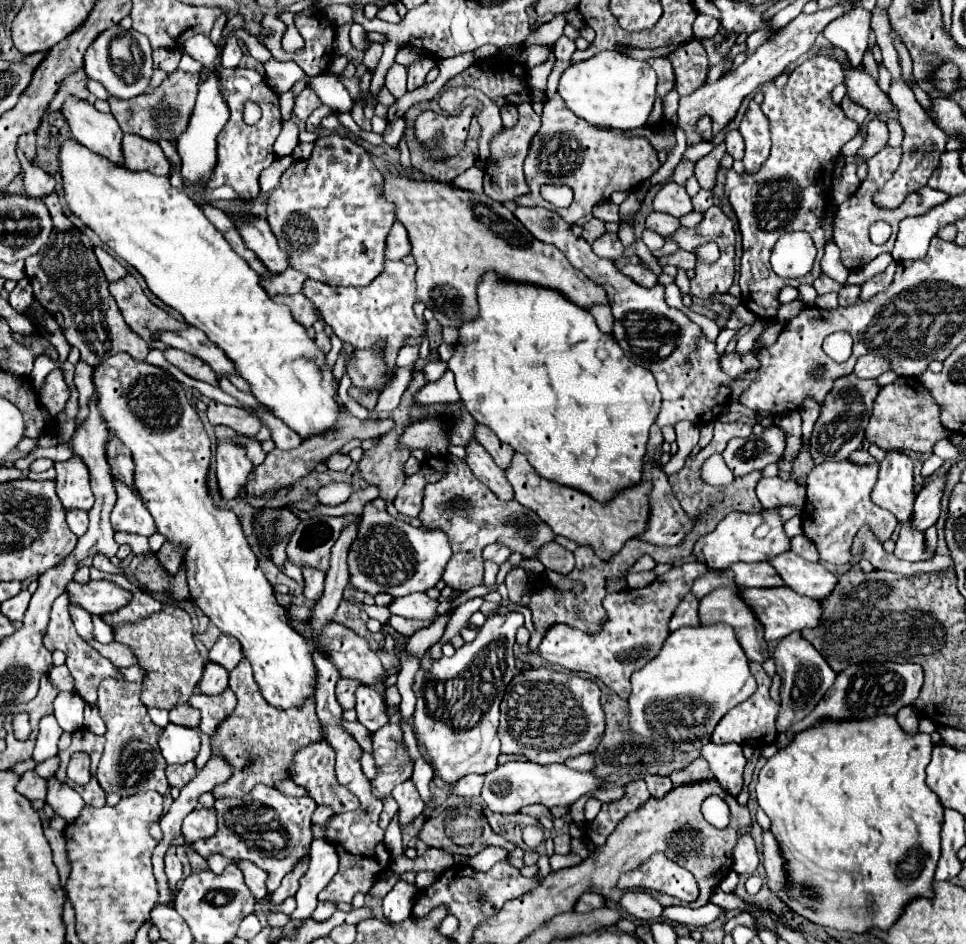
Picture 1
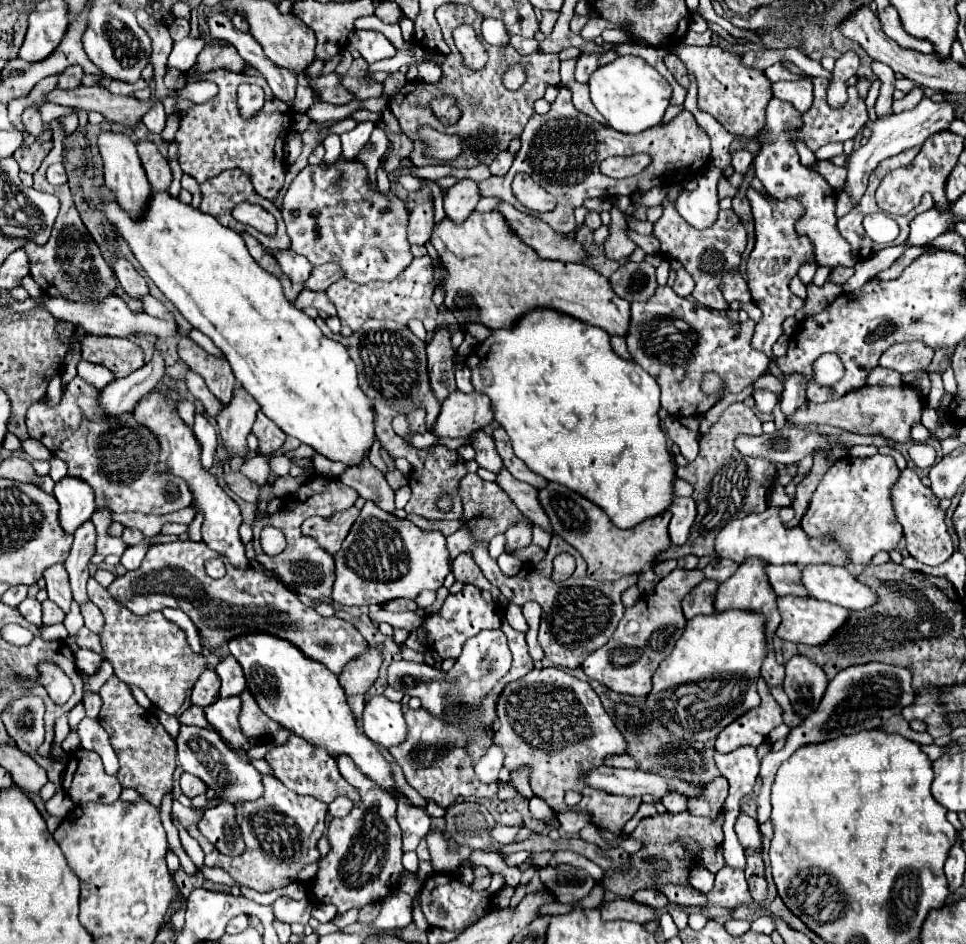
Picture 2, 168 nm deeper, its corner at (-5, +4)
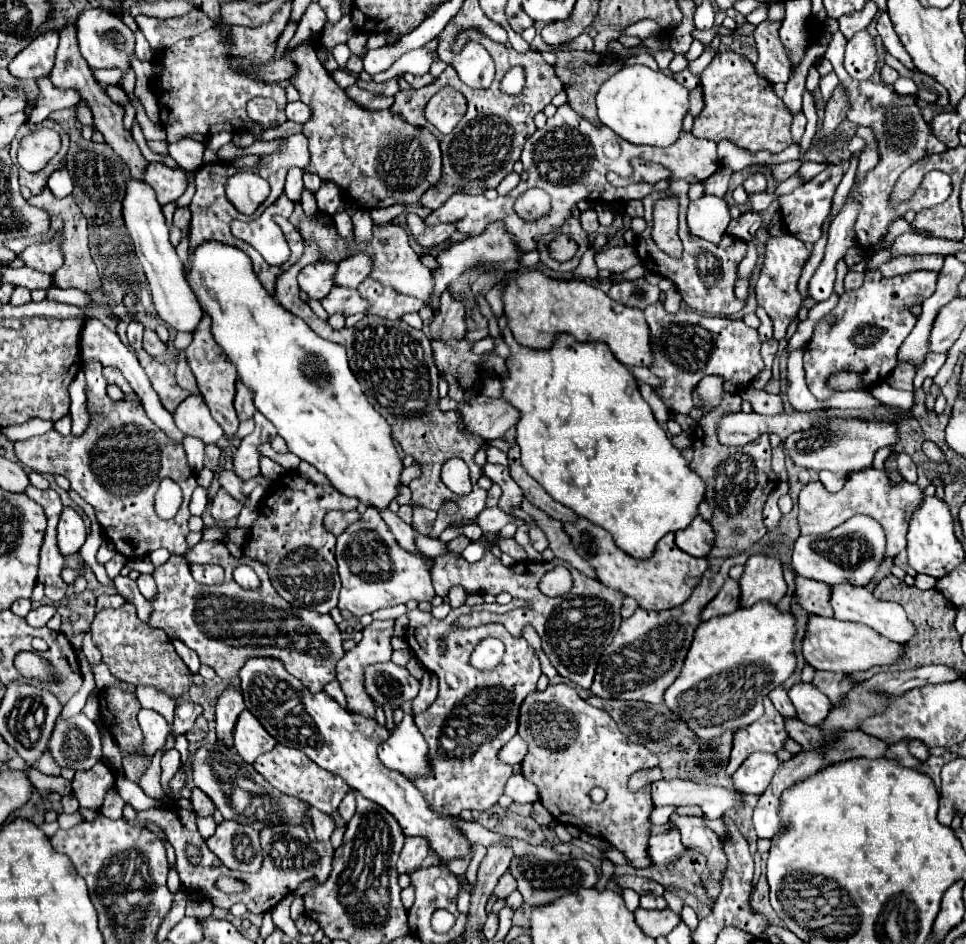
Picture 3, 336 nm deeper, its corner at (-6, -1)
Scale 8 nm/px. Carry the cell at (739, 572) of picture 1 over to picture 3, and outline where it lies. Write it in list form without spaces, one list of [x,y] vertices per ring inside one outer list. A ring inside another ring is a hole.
[[[798,576],[796,588],[798,588],[798,602],[802,604],[802,608],[806,608],[810,614],[816,614],[816,616],[826,616],[826,618],[832,616],[832,606],[830,606],[832,586],[830,584]]]

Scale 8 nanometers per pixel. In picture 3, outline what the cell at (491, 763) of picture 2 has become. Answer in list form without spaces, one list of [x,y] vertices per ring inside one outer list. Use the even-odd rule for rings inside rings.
[[[514,736],[514,738],[502,748],[500,760],[506,762],[506,764],[510,764],[510,766],[514,766],[514,764],[518,764],[518,762],[526,756],[526,752],[528,752],[526,740],[522,740],[520,736]]]

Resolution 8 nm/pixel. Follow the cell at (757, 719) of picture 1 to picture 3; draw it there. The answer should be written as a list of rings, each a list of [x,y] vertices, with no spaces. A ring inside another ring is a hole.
[[[770,700],[764,702],[764,716],[758,718],[754,724],[750,724],[744,730],[738,730],[734,736],[734,748],[730,754],[730,762],[726,768],[726,774],[732,776],[740,764],[754,752],[778,752],[784,748],[784,742],[788,740],[788,732],[784,728],[784,718],[774,708]]]

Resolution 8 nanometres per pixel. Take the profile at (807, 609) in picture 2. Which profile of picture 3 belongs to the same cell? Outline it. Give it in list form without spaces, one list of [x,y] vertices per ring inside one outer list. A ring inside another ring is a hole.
[[[810,616],[808,620],[808,632],[802,644],[804,658],[810,666],[816,670],[826,672],[842,672],[842,674],[854,674],[854,672],[866,672],[874,666],[892,666],[904,656],[904,646],[894,644],[886,640],[884,636],[878,636],[872,628],[866,628],[864,624],[854,622],[842,622],[836,618],[820,618]]]

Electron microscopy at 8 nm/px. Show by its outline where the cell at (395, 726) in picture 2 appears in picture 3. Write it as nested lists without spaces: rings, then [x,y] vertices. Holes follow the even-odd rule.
[[[404,716],[390,738],[378,748],[382,764],[394,772],[404,774],[408,780],[416,780],[430,774],[428,744],[418,732],[412,716]]]

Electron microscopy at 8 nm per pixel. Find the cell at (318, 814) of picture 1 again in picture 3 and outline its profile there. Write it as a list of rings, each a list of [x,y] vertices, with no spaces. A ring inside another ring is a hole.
[[[348,792],[346,796],[344,796],[344,800],[342,800],[342,804],[340,804],[340,816],[344,818],[344,822],[348,822],[352,816],[354,816],[354,812],[356,812],[356,798],[354,798],[354,792]]]

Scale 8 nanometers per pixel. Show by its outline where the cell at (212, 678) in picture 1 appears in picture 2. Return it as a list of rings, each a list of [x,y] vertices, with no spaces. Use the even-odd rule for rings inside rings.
[[[205,669],[191,691],[191,703],[199,707],[207,707],[219,695],[219,687],[221,687],[221,681],[217,679],[215,669]]]

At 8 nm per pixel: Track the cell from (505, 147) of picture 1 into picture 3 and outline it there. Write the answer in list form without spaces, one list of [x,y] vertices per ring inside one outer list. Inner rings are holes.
[[[530,188],[530,192],[518,198],[514,208],[524,220],[536,220],[550,210],[550,196],[546,196],[546,192],[540,192],[540,188]]]

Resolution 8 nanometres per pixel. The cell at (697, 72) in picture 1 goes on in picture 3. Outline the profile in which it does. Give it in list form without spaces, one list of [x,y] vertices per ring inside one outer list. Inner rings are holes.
[[[720,52],[700,78],[706,106],[694,120],[692,134],[696,138],[706,138],[712,142],[730,140],[748,152],[768,150],[772,154],[778,154],[792,144],[792,114],[774,94],[772,84],[756,74],[756,68],[748,58],[736,52]]]

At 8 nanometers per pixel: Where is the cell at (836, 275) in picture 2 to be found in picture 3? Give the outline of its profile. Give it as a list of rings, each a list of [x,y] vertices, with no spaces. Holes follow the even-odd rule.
[[[850,270],[848,274],[846,274],[846,278],[844,278],[844,288],[846,290],[856,290],[856,288],[860,288],[864,284],[864,272],[854,272],[854,270]]]

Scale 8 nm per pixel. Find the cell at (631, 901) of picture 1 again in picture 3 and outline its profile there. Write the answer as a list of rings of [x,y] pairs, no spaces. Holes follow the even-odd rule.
[[[642,896],[640,898],[640,908],[648,908],[648,910],[662,910],[666,908],[666,900],[662,896]]]

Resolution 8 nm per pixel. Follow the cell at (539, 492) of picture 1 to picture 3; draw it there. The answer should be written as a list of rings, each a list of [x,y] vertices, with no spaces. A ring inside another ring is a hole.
[[[578,518],[574,524],[564,524],[564,528],[584,560],[588,560],[598,572],[598,580],[610,588],[620,590],[624,596],[632,596],[644,610],[670,610],[684,604],[708,568],[704,558],[692,558],[690,554],[682,552],[670,536],[664,536],[664,540],[658,544],[658,552],[650,560],[640,562],[632,556],[626,556],[606,530],[594,526],[586,518]]]

